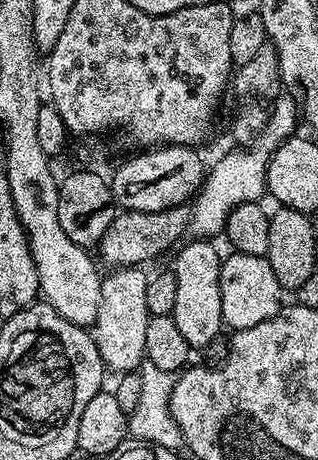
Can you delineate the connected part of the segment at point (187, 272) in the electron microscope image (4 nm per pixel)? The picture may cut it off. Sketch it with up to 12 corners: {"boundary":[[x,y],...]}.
{"boundary":[[210,239],[175,259],[176,327],[191,350],[224,329],[220,271]]}

